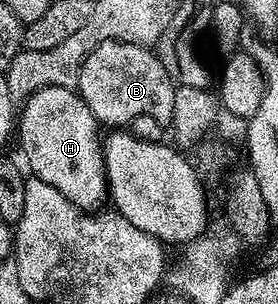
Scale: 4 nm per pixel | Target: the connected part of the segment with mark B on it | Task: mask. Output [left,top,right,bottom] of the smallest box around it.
[76,41,176,127]

